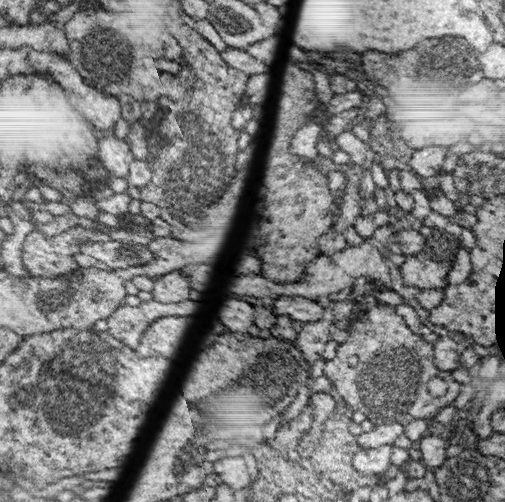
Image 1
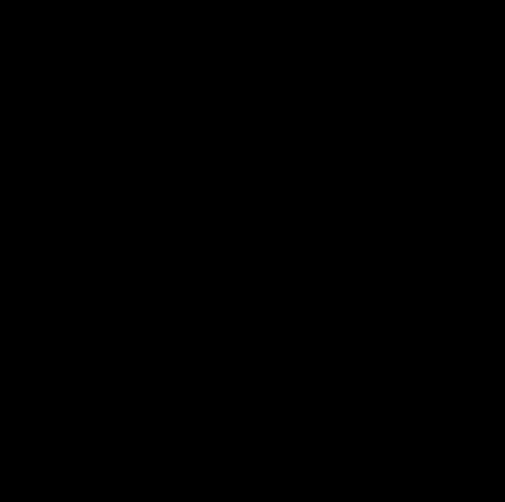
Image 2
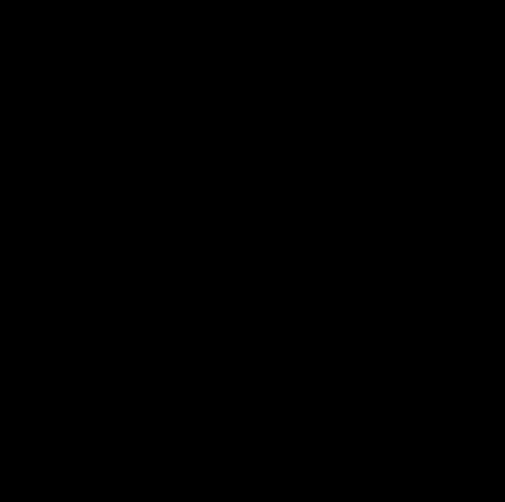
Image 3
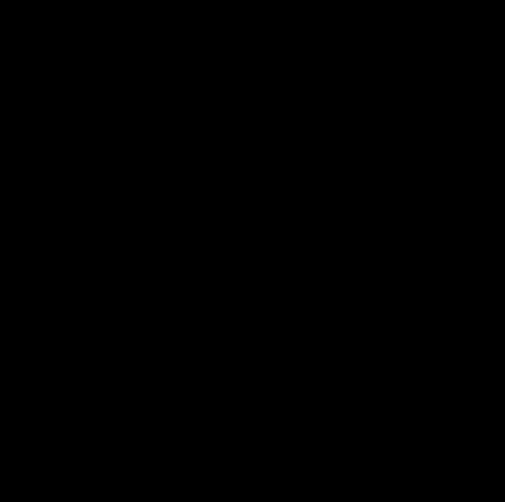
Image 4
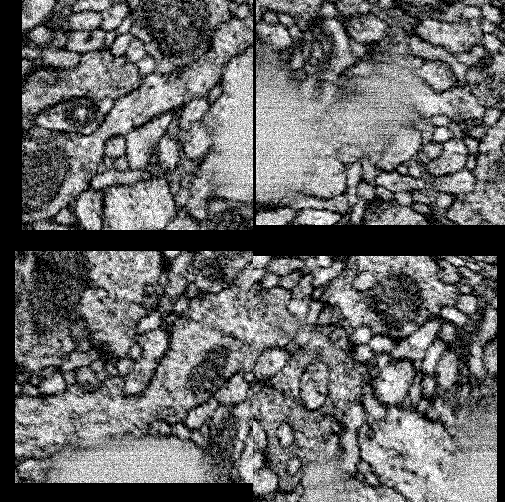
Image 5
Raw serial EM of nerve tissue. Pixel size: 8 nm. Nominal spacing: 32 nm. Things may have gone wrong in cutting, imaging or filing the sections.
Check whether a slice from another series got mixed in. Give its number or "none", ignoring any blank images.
none

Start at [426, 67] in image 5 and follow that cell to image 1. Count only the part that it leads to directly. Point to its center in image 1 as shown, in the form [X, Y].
[427, 162]

